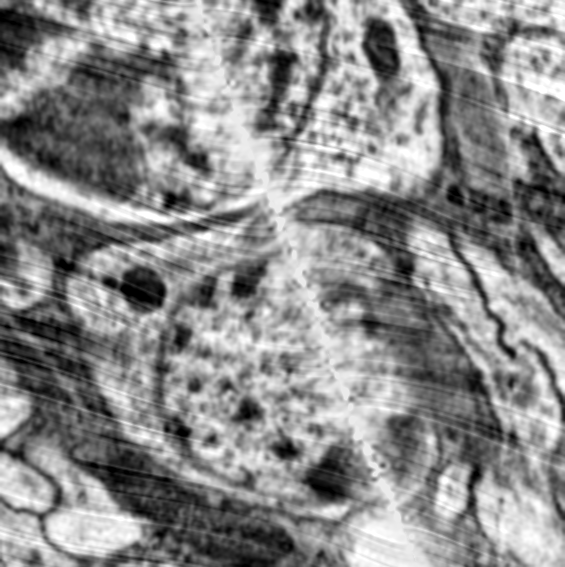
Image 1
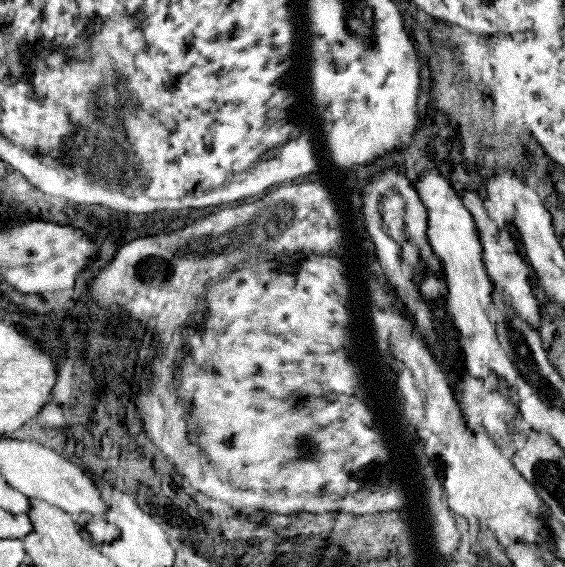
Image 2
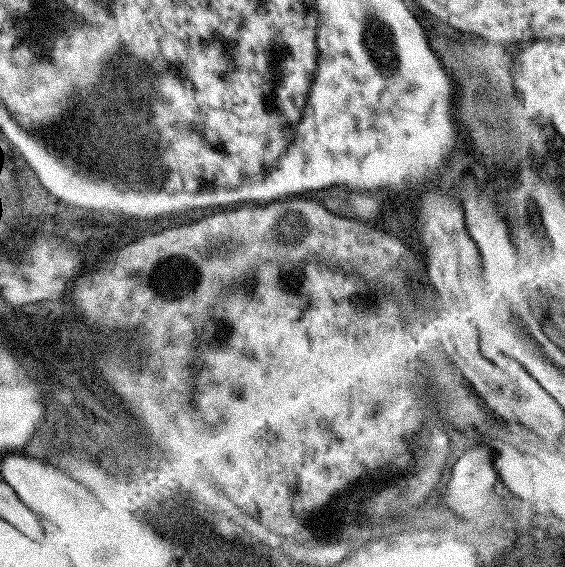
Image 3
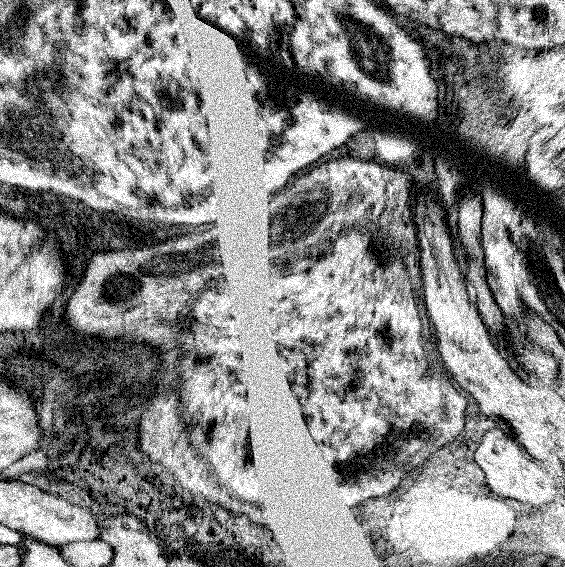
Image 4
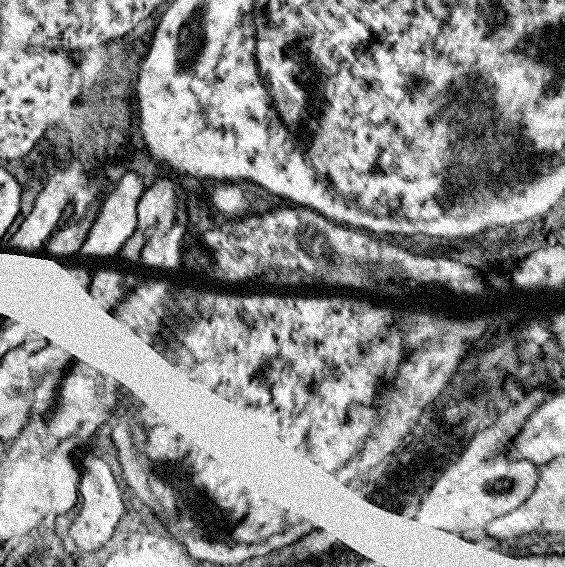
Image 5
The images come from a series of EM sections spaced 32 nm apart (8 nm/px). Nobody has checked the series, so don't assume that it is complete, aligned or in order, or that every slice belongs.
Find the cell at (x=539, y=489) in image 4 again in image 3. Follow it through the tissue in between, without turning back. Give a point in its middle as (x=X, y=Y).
(x=474, y=476)

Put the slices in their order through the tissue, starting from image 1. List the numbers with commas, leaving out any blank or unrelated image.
1, 3, 5, 2, 4

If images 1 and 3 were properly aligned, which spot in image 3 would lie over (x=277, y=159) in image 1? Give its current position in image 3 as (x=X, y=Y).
(x=288, y=141)

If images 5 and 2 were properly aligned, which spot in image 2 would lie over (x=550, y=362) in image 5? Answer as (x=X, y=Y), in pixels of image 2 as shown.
(x=56, y=419)

